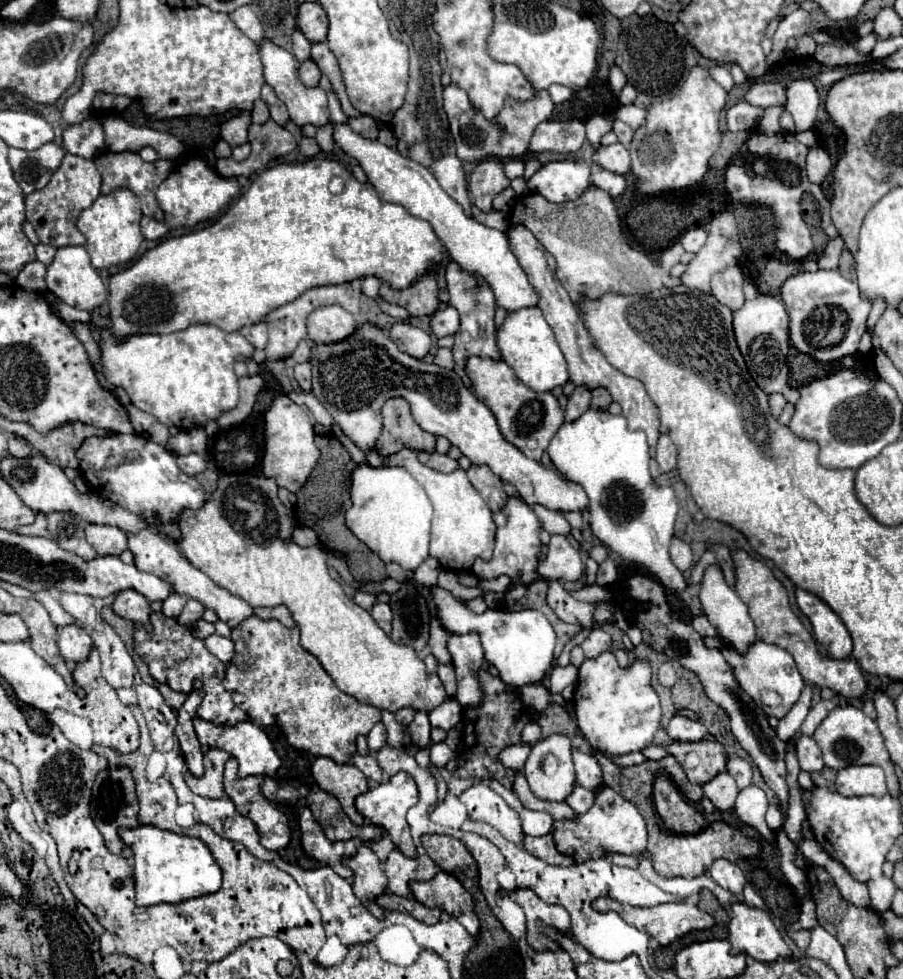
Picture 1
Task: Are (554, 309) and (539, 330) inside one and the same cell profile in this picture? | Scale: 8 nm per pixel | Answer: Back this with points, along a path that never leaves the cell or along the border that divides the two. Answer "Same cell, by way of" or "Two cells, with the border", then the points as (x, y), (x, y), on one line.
Two cells, with the border (535, 307), (542, 311), (546, 322), (552, 327), (556, 335), (556, 340), (568, 363), (570, 381)

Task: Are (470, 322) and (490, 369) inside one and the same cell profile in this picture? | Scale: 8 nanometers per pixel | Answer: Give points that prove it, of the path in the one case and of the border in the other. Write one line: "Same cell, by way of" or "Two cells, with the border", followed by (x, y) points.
Two cells, with the border (471, 389), (471, 380), (470, 378), (468, 378), (465, 369), (468, 358), (470, 356), (481, 356), (484, 358), (493, 358), (494, 360), (501, 359)

